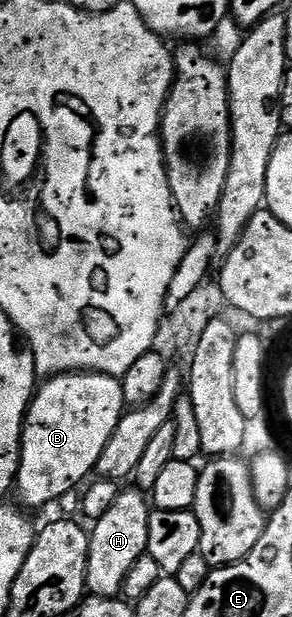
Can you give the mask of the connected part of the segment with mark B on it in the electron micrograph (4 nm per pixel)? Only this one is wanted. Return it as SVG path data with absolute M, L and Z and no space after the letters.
M94 373L52 375L44 383L47 384L44 387L42 384L36 390L31 406L27 408L23 442L19 448L17 492L19 491L20 499L18 502L24 508L43 507L46 503L69 494L87 474L92 474L105 445L109 445L109 437L113 437L113 429L117 429L119 418L125 414L123 384L114 375Z

